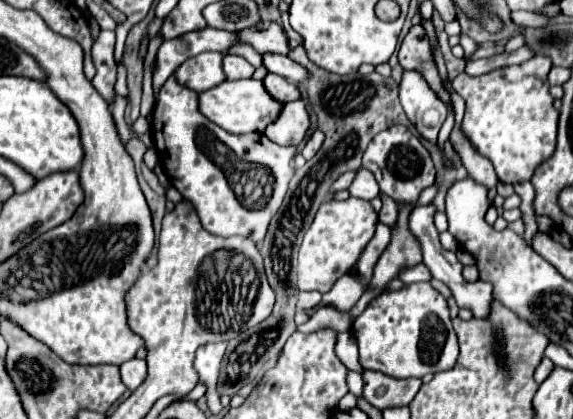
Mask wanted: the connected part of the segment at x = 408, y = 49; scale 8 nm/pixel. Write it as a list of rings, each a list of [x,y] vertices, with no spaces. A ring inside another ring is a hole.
[[[413,26],[409,30],[409,34],[405,36],[401,48],[399,48],[399,64],[405,70],[419,70],[427,84],[435,90],[435,94],[443,100],[443,102],[451,102],[449,94],[443,90],[441,86],[441,78],[437,72],[437,66],[431,58],[431,46],[429,46],[429,38],[423,30],[423,26]]]

